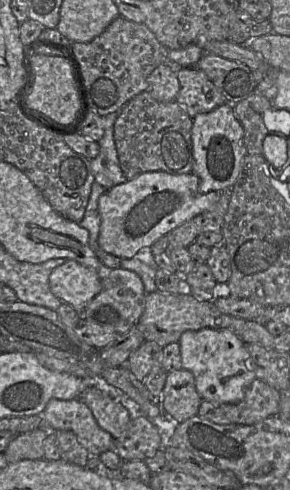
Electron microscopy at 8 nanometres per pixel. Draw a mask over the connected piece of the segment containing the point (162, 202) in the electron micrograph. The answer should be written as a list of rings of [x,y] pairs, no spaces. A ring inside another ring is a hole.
[[[148,171],[113,186],[99,198],[101,225],[98,244],[105,252],[121,259],[130,259],[148,251],[158,239],[218,202],[220,192],[203,193],[199,183],[194,172]]]

